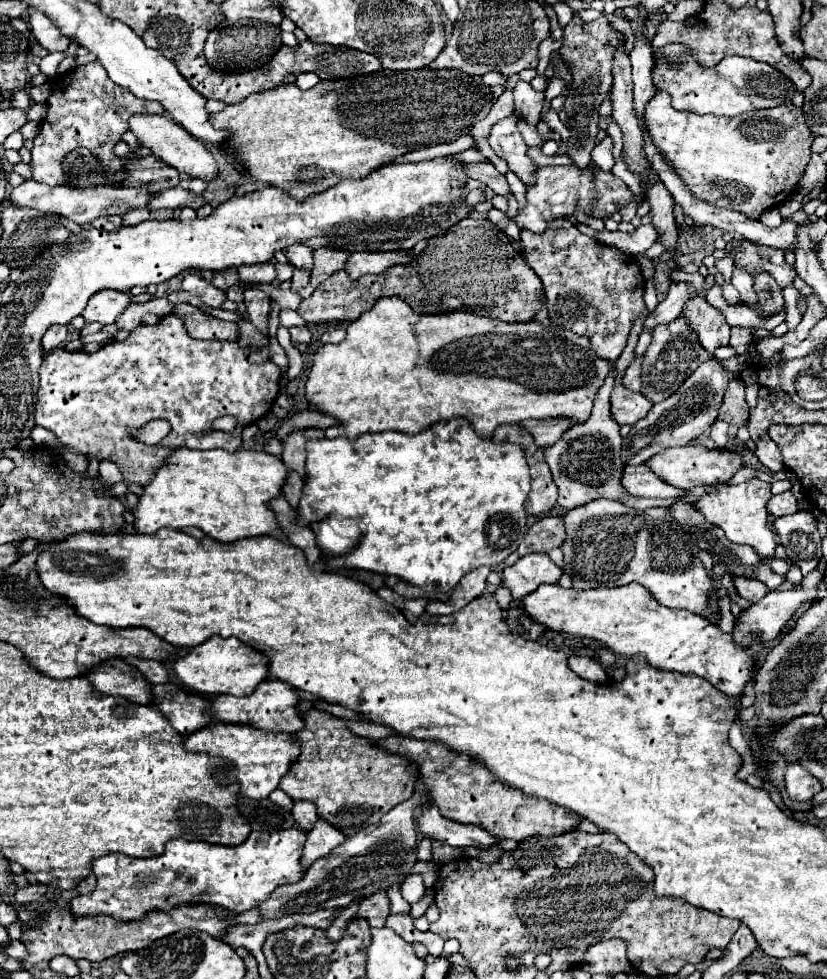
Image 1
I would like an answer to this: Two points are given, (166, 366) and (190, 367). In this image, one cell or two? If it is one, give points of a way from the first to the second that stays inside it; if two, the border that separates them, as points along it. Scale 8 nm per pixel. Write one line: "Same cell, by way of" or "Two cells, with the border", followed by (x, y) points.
Same cell, by way of (171, 364), (183, 364)

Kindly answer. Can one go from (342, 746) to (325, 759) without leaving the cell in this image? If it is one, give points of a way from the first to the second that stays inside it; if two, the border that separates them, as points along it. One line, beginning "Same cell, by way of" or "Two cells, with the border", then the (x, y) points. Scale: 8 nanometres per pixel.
Same cell, by way of (334, 755)

